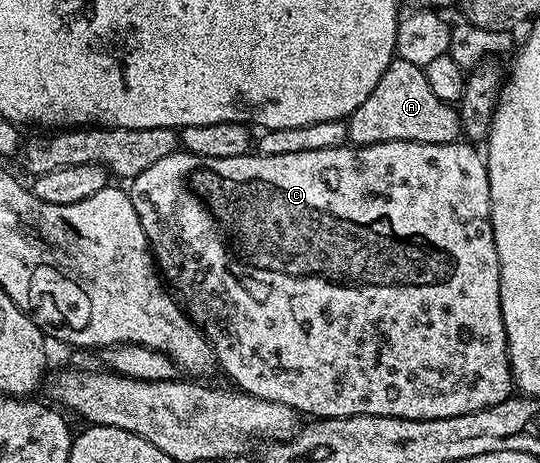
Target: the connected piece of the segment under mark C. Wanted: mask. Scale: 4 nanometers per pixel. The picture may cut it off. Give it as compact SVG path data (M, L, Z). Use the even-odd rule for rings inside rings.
M390 140L380 144L340 144L338 148L323 150L301 150L301 154L269 154L261 156L248 154L237 158L209 158L198 156L186 150L176 150L161 162L153 162L147 170L141 170L135 179L130 181L129 195L133 202L133 210L137 210L137 218L141 218L141 230L145 230L145 238L151 243L151 250L162 279L169 285L170 291L177 297L184 312L198 328L203 329L204 336L211 343L215 352L216 365L235 380L234 387L248 396L256 396L269 402L277 402L289 406L307 418L328 420L334 416L396 416L410 420L436 420L437 418L453 418L461 414L473 414L477 410L485 410L489 406L497 406L505 402L513 392L511 363L507 353L507 335L501 318L501 294L499 293L499 259L497 246L493 242L493 226L491 225L491 195L489 194L489 174L484 153L479 152L474 143L456 142L454 144L418 144L408 140Z

